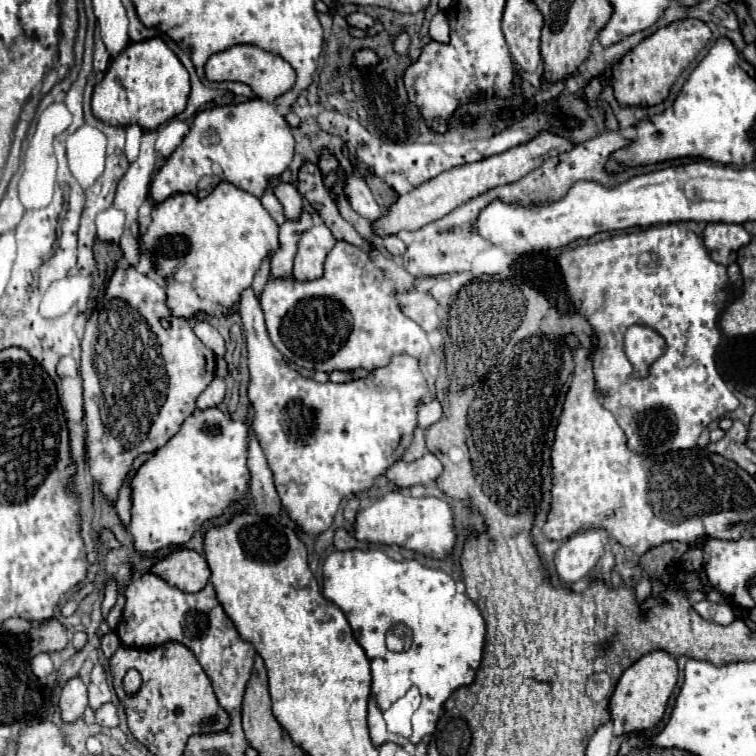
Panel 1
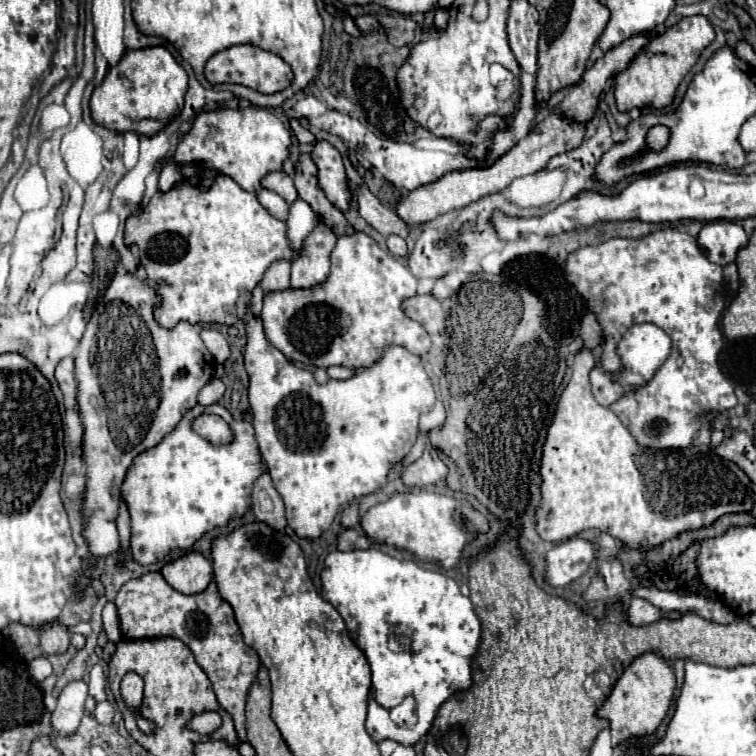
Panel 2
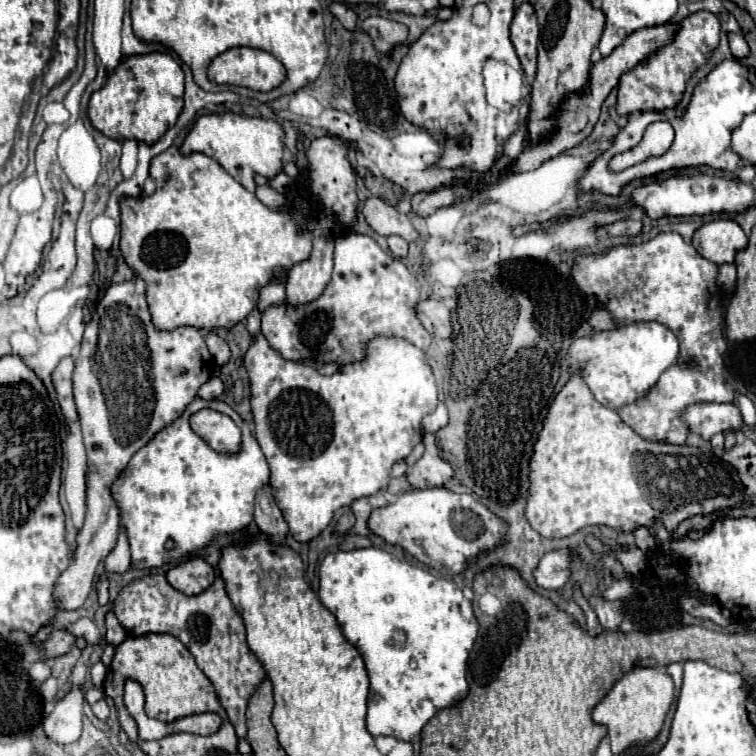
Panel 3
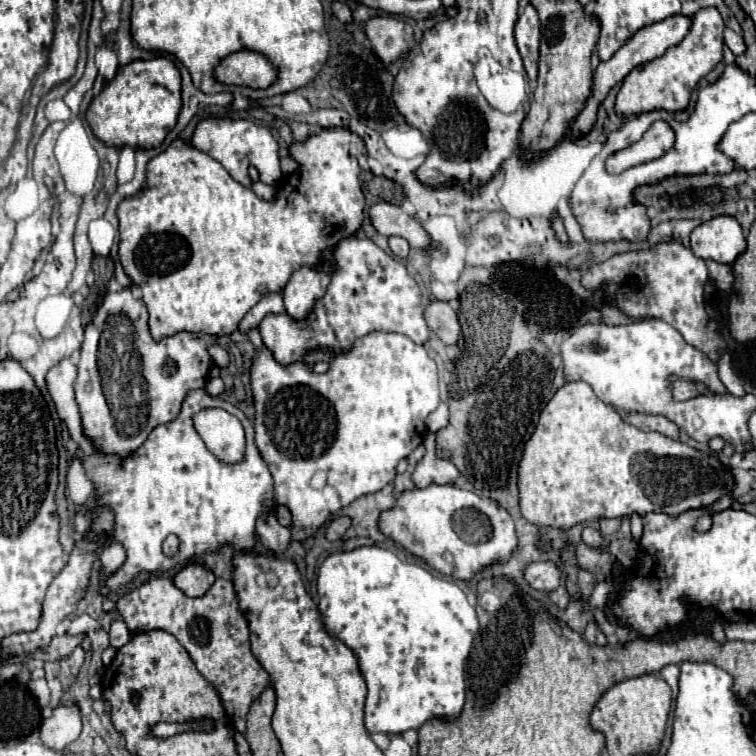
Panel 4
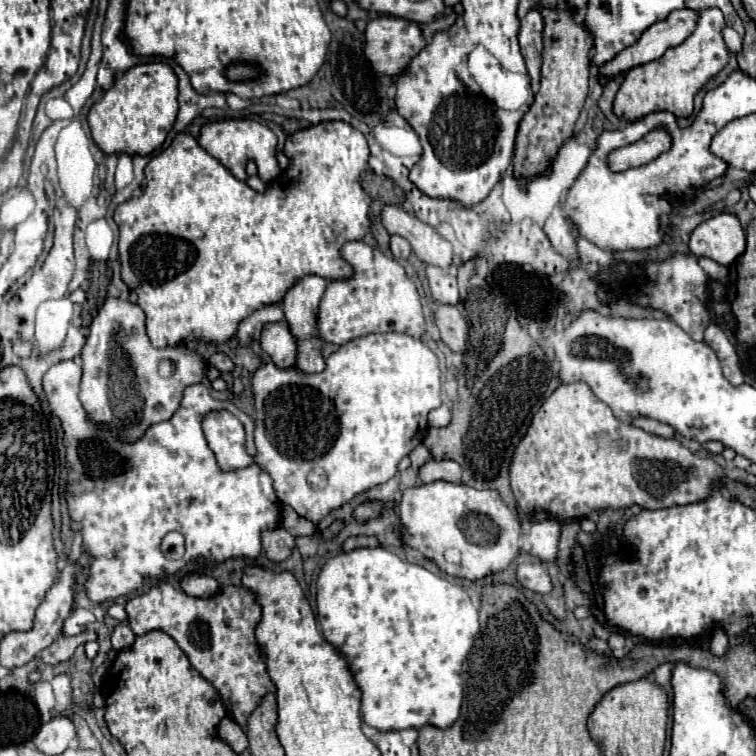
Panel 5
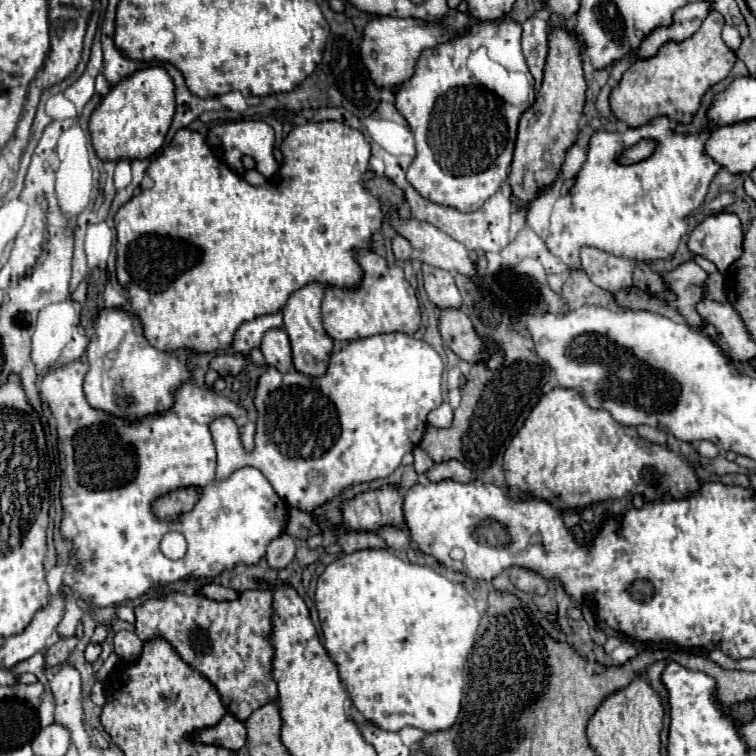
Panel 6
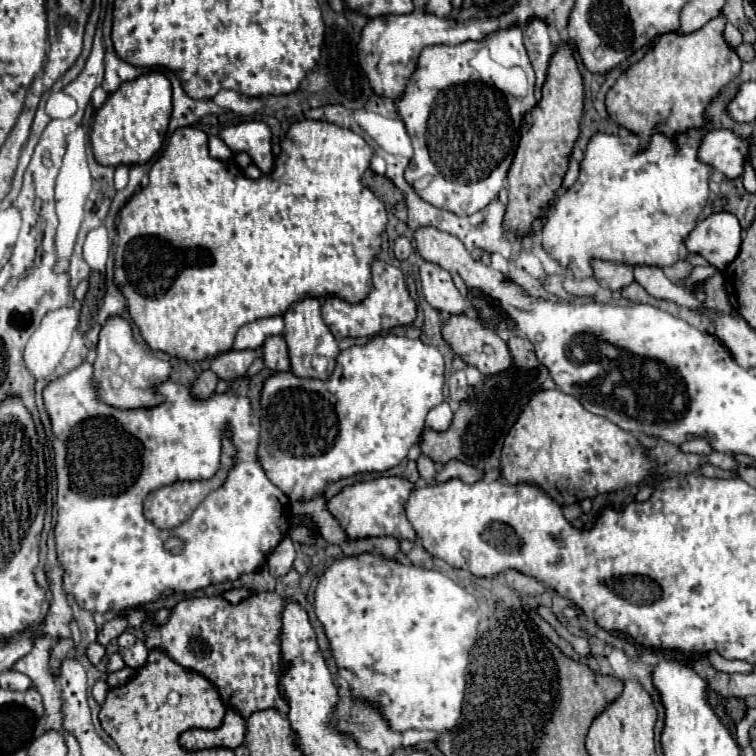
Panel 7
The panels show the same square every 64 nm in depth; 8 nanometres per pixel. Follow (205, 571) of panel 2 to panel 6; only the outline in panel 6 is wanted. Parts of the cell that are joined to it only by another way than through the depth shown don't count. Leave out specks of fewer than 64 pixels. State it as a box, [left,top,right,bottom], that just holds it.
[198,582,238,600]

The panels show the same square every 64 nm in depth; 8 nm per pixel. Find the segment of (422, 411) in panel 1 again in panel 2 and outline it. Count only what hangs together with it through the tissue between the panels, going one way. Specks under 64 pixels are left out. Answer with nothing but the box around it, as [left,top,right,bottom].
[420,400,446,432]

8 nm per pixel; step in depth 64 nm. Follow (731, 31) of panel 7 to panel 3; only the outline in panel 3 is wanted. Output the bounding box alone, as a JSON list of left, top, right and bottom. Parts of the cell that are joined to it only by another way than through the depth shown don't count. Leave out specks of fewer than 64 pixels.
[728,34,750,60]

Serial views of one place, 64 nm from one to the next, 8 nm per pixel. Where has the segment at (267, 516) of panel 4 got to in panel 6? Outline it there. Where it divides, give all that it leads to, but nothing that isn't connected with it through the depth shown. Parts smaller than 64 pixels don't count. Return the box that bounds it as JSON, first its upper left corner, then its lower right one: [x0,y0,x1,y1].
[266,532,296,570]

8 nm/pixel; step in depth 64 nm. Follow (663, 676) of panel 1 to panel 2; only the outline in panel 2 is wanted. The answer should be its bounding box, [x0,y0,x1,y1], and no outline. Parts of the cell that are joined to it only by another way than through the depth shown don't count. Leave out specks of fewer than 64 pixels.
[598,652,676,746]

